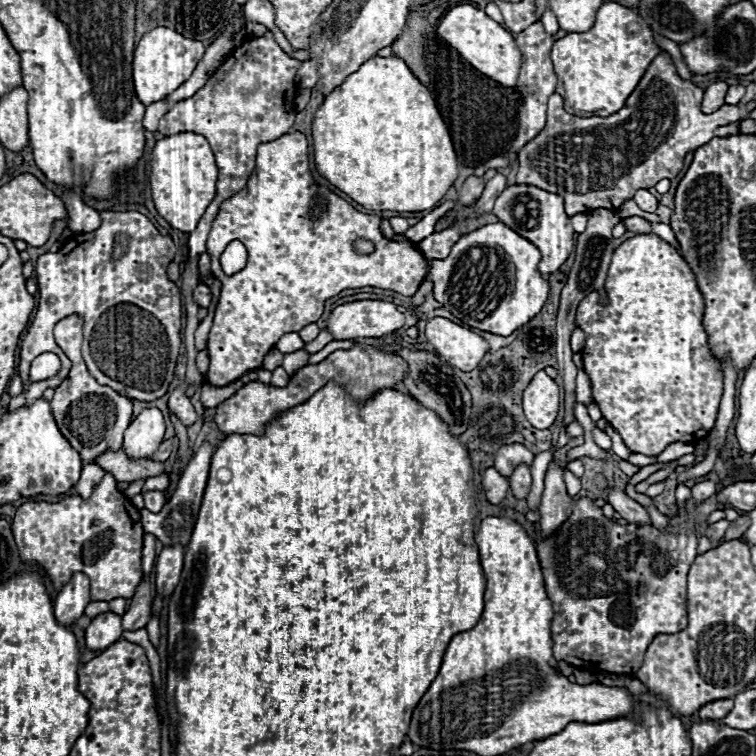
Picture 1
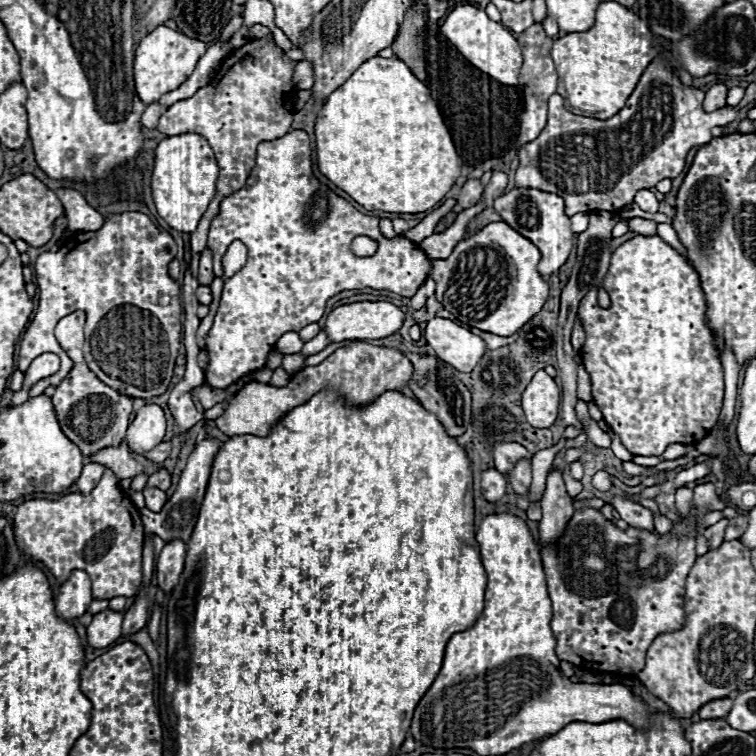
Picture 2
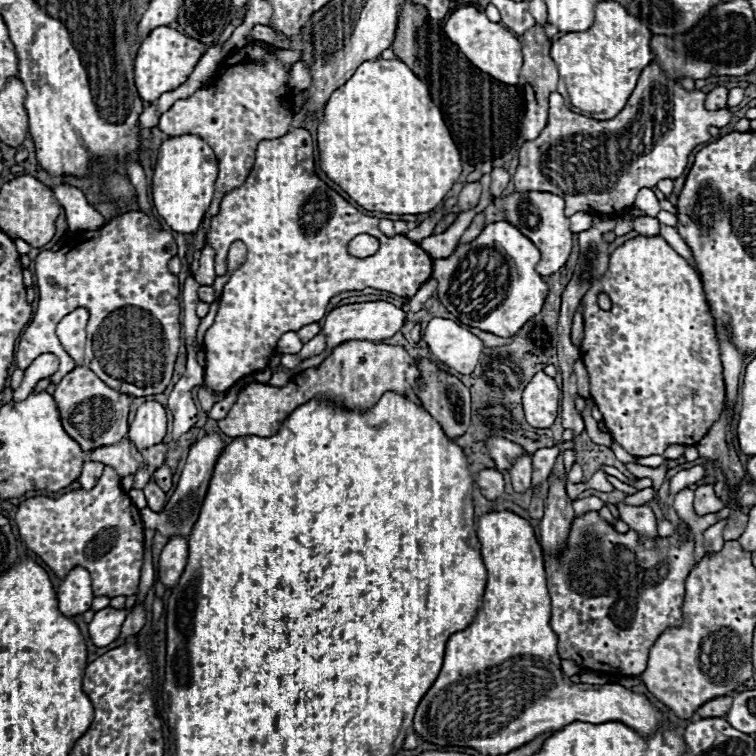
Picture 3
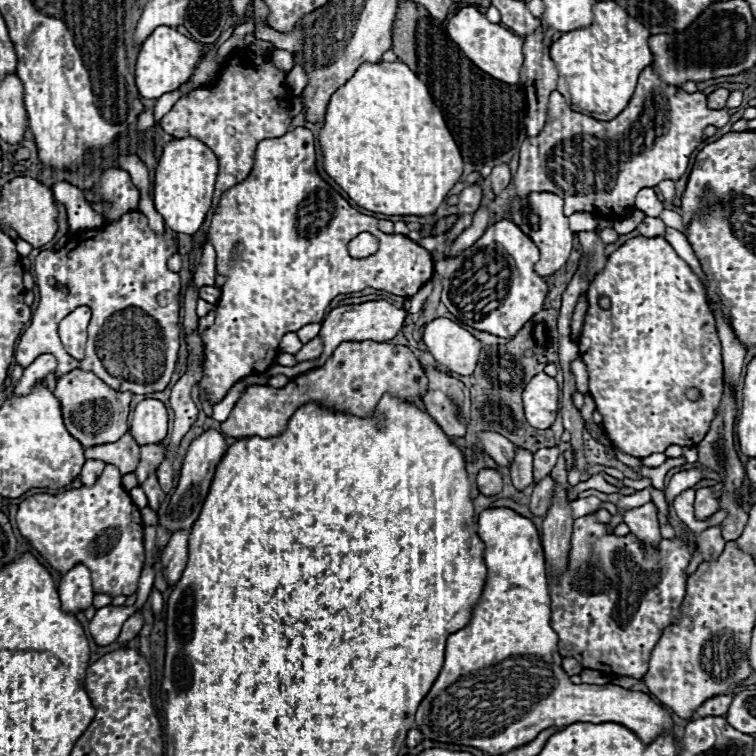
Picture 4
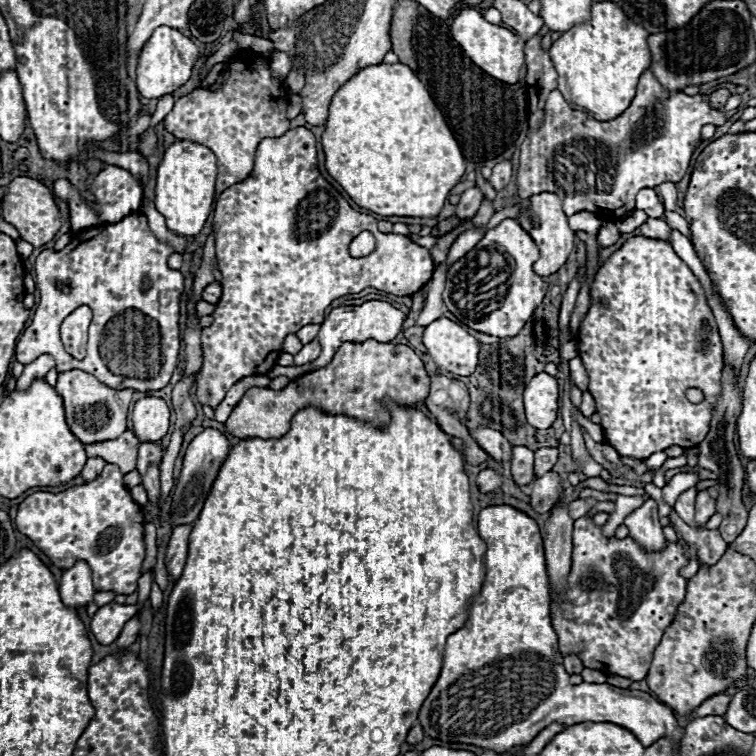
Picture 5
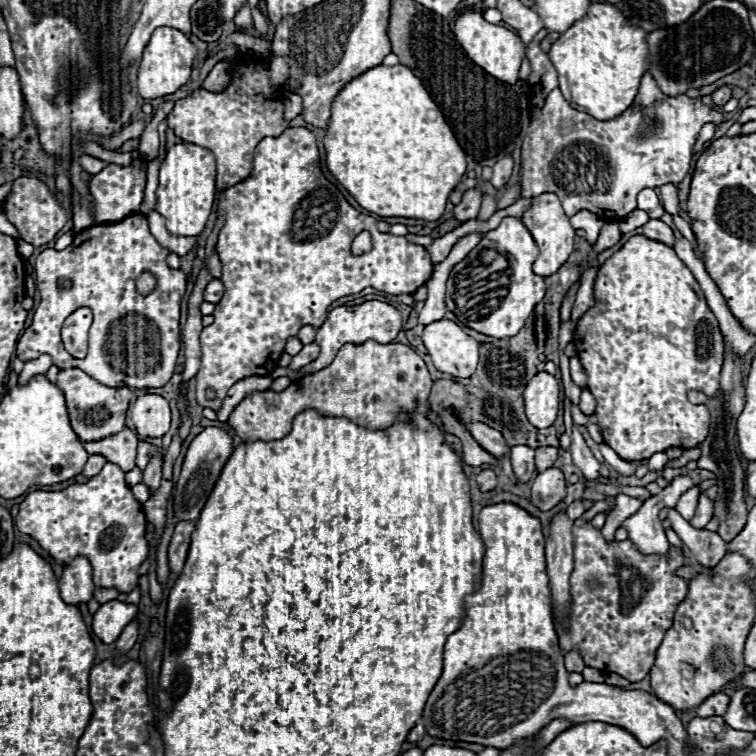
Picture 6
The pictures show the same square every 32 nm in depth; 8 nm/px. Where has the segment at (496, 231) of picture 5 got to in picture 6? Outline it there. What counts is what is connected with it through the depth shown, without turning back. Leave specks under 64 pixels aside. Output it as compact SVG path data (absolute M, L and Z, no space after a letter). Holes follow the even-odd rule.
M504 218L498 228L486 232L480 244L452 268L444 294L448 310L462 324L480 334L494 338L516 336L546 294L544 278L532 272L536 258L538 248L530 232L520 224L520 218ZM472 272L476 272L476 278L462 278L462 274Z

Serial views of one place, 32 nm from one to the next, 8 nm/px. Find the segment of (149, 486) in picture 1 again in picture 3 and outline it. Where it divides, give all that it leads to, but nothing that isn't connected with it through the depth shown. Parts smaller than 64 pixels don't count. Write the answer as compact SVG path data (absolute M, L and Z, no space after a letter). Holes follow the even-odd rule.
M160 466L152 478L150 478L154 484L158 484L162 490L170 490L172 488L172 472L168 466Z

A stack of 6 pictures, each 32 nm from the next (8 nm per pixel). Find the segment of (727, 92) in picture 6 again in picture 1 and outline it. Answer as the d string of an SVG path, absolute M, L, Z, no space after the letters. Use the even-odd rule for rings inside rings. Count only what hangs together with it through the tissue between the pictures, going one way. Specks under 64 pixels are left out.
M724 80L710 84L710 86L704 90L704 100L702 100L702 104L700 104L700 110L702 110L704 114L710 114L710 112L718 110L718 108L724 104L726 90L728 90L728 84L726 84Z

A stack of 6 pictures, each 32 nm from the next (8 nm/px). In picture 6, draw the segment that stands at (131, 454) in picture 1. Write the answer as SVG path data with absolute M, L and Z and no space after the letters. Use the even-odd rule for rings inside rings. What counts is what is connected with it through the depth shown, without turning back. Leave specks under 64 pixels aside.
M140 396L132 406L132 422L140 438L162 438L170 428L170 406L162 396Z

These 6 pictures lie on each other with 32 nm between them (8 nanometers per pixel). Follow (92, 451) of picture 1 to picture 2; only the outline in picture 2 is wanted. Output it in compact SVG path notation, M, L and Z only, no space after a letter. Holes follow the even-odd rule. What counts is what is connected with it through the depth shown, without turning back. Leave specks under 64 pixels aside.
M72 312L72 316L62 318L56 324L54 334L56 334L56 340L60 340L58 344L66 350L66 354L70 358L74 358L74 368L56 386L56 394L52 396L54 412L56 412L62 432L80 448L84 458L90 458L108 446L120 446L120 442L124 440L124 432L130 424L132 398L122 396L116 390L112 390L110 386L96 380L96 376L84 364L84 358L80 356L82 344L84 344L84 312ZM68 340L80 340L80 342L70 344Z

